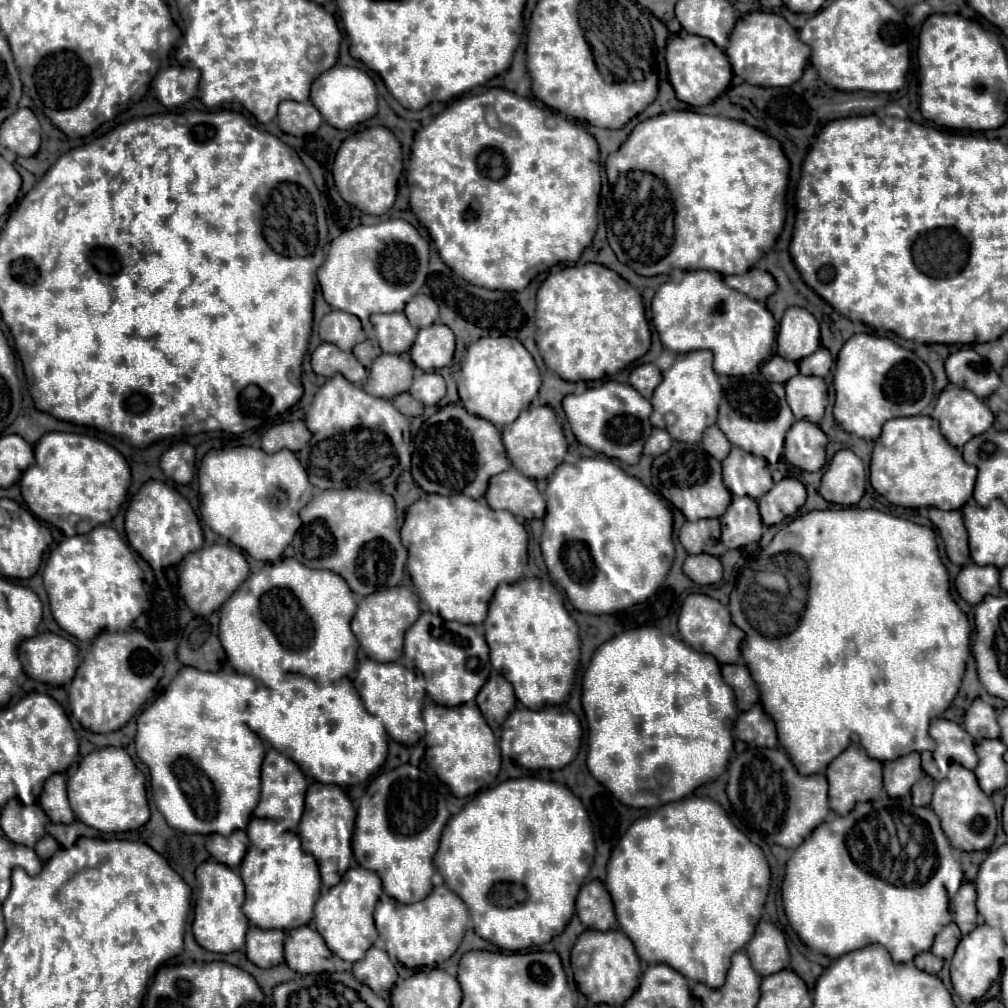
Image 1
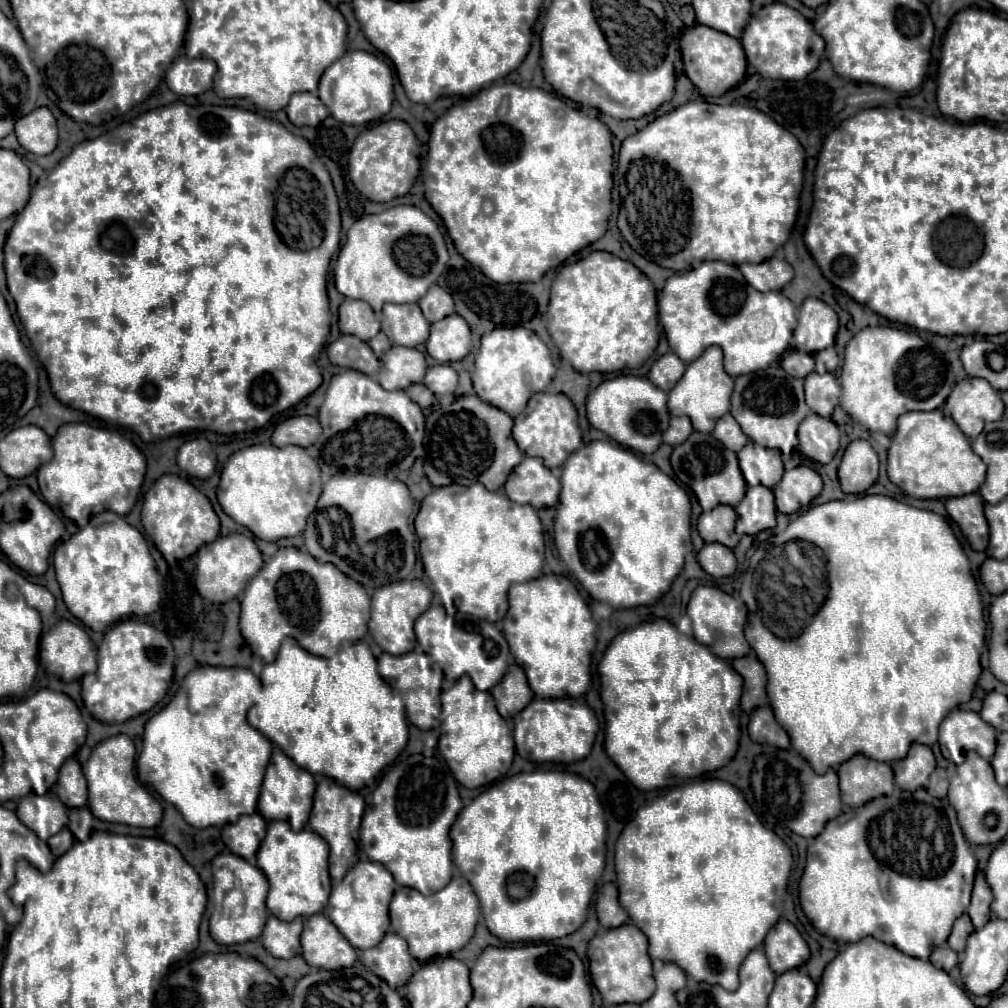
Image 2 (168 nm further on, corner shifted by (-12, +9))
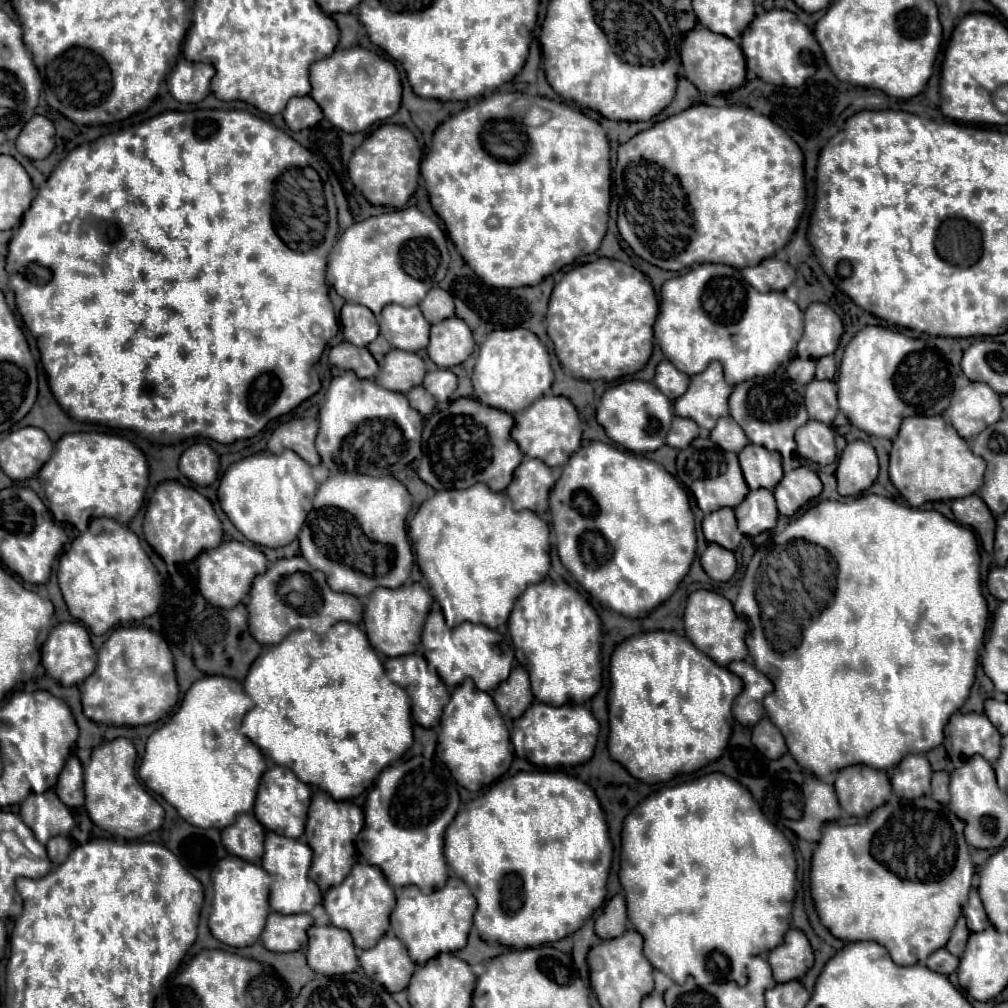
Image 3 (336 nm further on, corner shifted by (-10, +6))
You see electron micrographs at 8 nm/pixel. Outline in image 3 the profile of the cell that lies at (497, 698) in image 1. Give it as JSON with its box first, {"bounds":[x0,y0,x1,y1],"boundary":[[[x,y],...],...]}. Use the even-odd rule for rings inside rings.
{"bounds":[493,667,533,719],"boundary":[[[515,667],[513,673],[509,675],[509,679],[503,681],[495,689],[493,701],[505,719],[509,719],[509,717],[515,719],[515,717],[523,715],[523,711],[533,703],[529,675],[525,673],[523,667]]]}

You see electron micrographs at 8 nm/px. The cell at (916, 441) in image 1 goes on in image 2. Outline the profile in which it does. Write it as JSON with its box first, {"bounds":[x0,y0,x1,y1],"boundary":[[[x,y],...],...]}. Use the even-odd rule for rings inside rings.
{"bounds":[887,408,985,498],"boundary":[[[941,408],[931,412],[907,412],[899,416],[887,460],[893,484],[915,498],[951,498],[977,492],[985,482],[985,462],[973,452],[965,434]]]}

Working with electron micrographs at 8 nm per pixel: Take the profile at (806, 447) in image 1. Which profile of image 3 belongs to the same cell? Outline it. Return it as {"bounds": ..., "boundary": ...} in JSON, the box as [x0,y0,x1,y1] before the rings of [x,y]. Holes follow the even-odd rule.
{"bounds":[795,421,837,465],"boundary":[[[807,421],[801,429],[797,429],[795,441],[797,441],[797,453],[819,465],[829,465],[837,457],[835,433],[825,423]]]}

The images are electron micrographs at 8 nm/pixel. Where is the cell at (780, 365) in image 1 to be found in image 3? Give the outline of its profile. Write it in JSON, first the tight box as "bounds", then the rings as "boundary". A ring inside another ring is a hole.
{"bounds":[787,357,815,385],"boundary":[[[795,357],[789,365],[787,365],[787,375],[801,383],[801,385],[807,385],[809,381],[813,381],[815,377],[815,361],[813,359],[799,359]]]}

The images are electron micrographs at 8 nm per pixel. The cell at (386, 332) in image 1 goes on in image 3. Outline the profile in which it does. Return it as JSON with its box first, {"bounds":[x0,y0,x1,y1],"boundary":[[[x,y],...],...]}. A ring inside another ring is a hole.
{"bounds":[379,305,429,351],"boundary":[[[387,305],[379,318],[380,334],[395,349],[419,351],[429,343],[429,323],[419,307]]]}

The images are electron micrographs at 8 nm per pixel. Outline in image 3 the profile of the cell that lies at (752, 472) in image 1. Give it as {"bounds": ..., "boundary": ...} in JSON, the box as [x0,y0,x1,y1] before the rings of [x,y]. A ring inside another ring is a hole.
{"bounds":[739,443,783,489],"boundary":[[[753,443],[739,453],[739,463],[749,489],[773,489],[783,477],[781,455]]]}

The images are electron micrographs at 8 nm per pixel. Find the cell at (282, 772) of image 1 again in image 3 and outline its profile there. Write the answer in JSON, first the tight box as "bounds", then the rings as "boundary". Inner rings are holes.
{"bounds":[255,765,311,839],"boundary":[[[273,765],[261,777],[261,785],[255,801],[255,817],[261,821],[261,825],[265,825],[265,829],[275,833],[285,833],[285,837],[299,839],[305,829],[305,813],[309,809],[309,799],[311,799],[309,785],[299,781],[291,769]]]}

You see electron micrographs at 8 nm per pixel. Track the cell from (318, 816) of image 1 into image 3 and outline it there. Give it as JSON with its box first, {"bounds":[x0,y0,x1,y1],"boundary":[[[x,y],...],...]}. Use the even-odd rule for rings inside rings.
{"bounds":[305,791,364,891],"boundary":[[[325,791],[313,793],[313,801],[309,807],[309,817],[307,817],[307,829],[305,837],[309,847],[313,849],[313,865],[311,865],[311,877],[317,881],[321,891],[327,891],[333,885],[339,885],[351,871],[351,867],[357,861],[357,851],[355,851],[355,837],[364,827],[363,810],[351,803],[351,801],[335,801],[329,797]]]}

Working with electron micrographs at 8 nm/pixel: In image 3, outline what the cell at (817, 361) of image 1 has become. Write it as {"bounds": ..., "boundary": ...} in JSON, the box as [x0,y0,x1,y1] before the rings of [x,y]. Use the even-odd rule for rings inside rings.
{"bounds":[817,355,835,379],"boundary":[[[829,355],[829,357],[821,357],[821,359],[817,359],[817,379],[833,379],[835,377],[835,359],[833,359],[833,355]]]}

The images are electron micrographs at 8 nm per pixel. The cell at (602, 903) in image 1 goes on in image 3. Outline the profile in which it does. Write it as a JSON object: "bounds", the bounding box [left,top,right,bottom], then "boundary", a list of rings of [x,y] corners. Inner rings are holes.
{"bounds":[595,893,627,939],"boundary":[[[617,893],[611,897],[603,909],[603,913],[595,919],[595,933],[601,939],[619,937],[627,929],[627,909],[625,909],[625,897]]]}

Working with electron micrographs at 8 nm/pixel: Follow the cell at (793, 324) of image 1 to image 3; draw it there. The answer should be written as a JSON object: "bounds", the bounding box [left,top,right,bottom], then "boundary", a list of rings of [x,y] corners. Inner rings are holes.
{"bounds":[797,303,843,359],"boundary":[[[811,303],[805,311],[805,329],[797,345],[797,355],[803,359],[819,359],[831,355],[843,333],[839,315],[825,303]]]}

